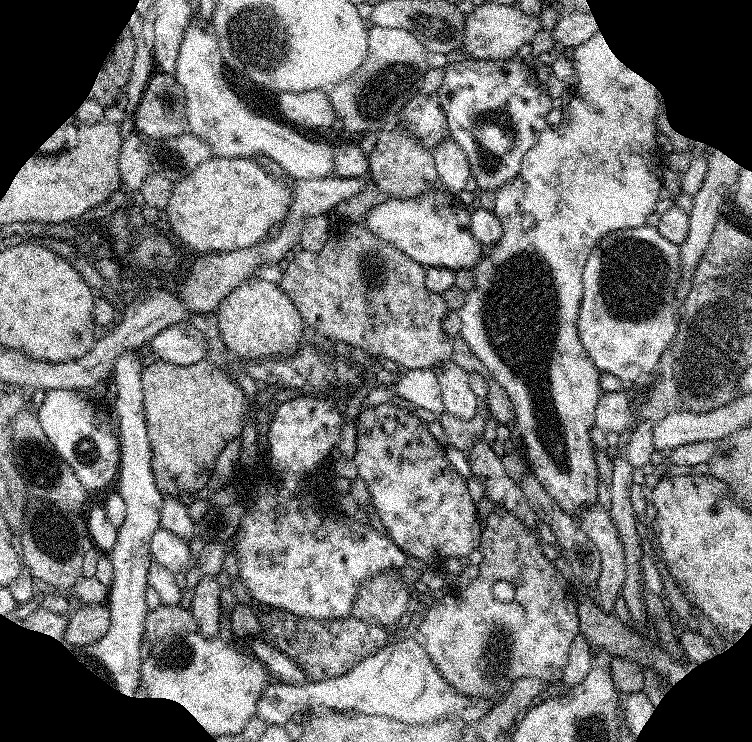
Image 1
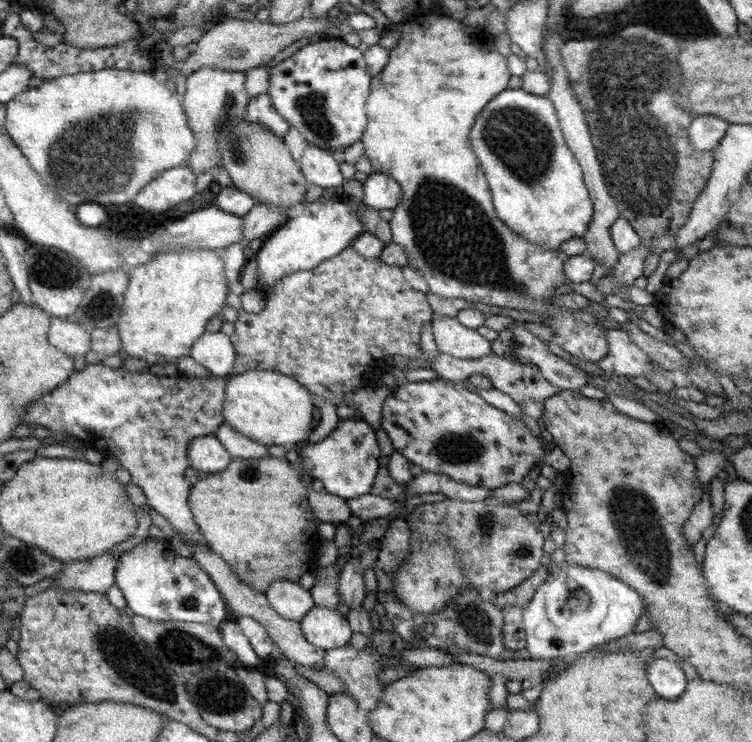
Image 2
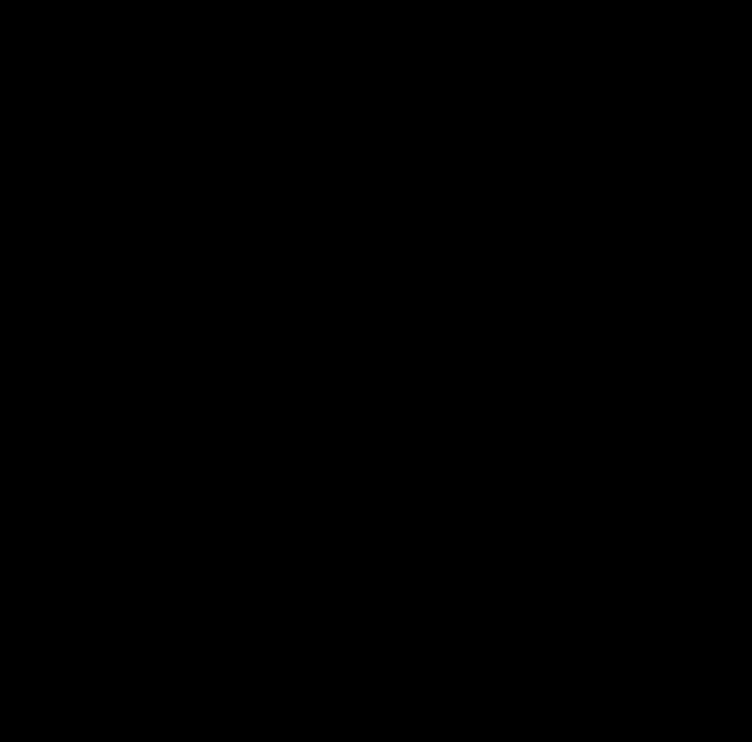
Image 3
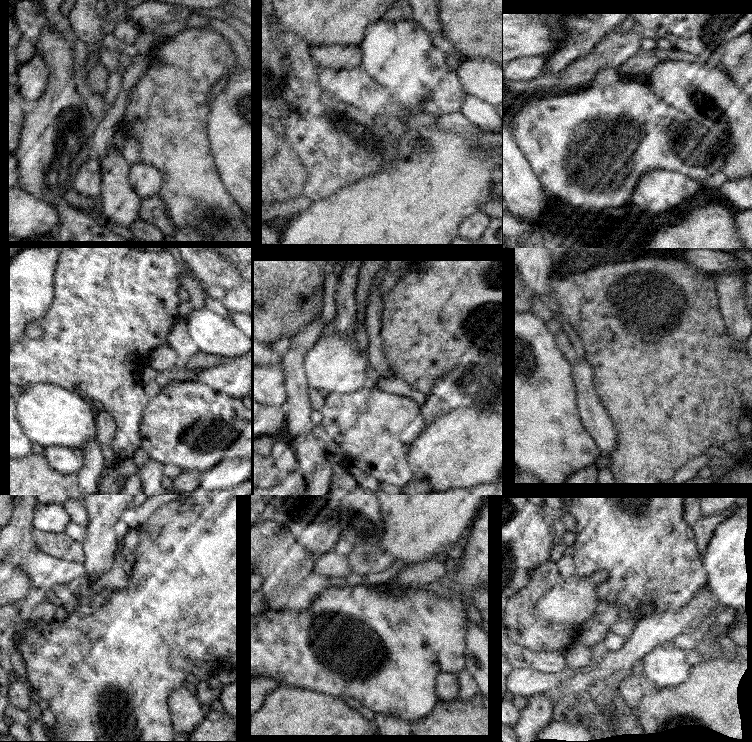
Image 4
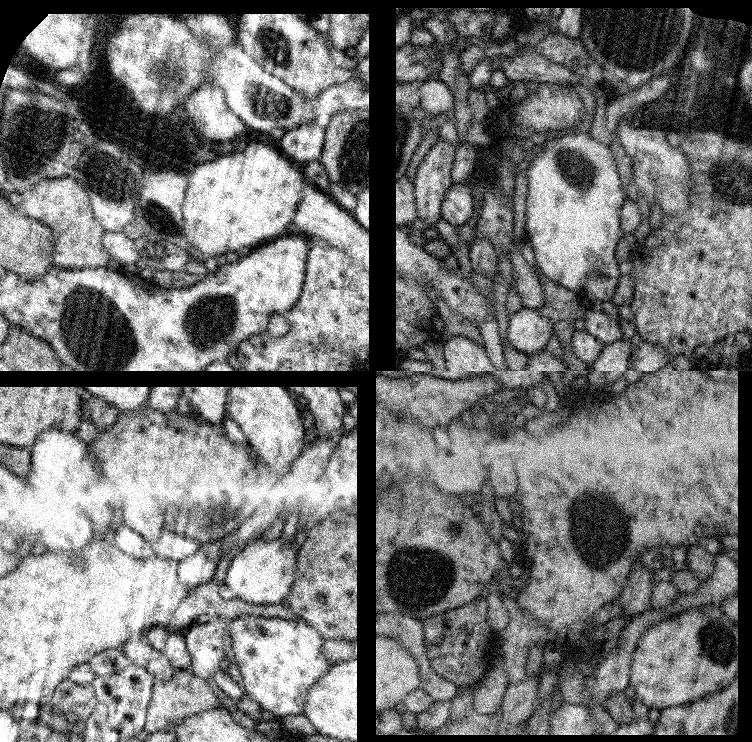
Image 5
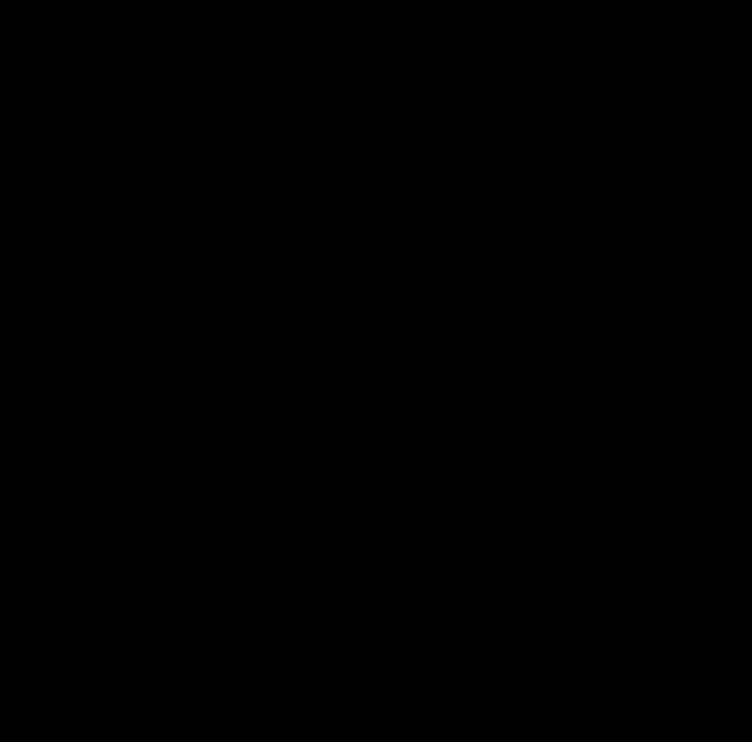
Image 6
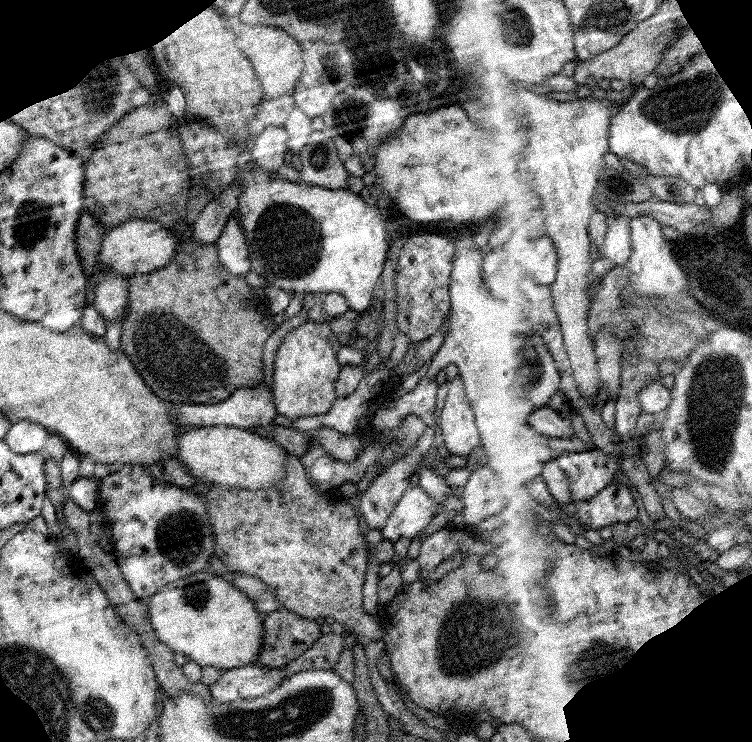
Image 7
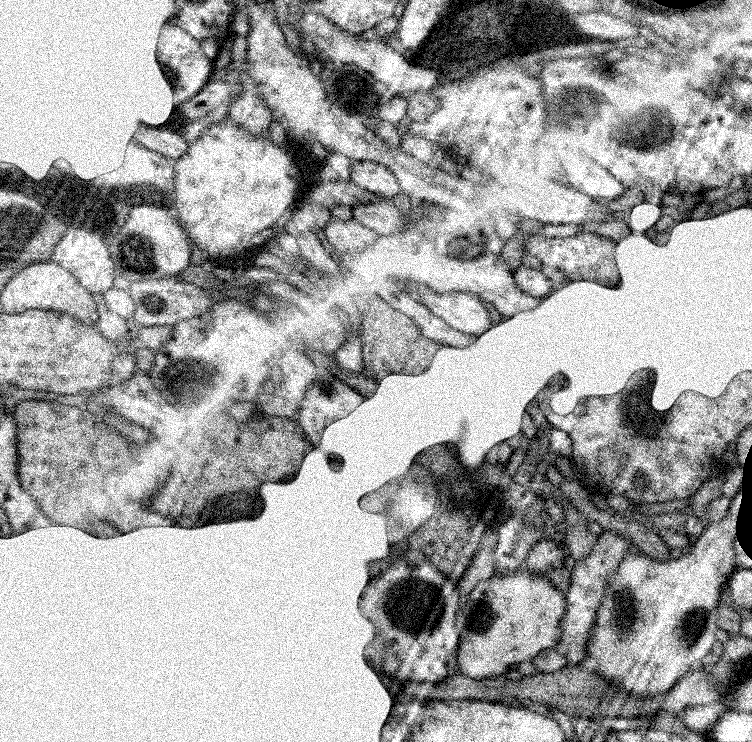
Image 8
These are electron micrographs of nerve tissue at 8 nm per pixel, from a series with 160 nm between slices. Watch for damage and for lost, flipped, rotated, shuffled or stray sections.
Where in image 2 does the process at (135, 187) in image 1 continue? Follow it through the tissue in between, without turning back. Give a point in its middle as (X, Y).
(68, 336)

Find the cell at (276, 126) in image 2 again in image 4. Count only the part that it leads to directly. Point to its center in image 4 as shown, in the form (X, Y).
(33, 77)

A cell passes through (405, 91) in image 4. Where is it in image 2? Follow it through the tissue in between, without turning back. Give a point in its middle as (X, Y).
(159, 585)

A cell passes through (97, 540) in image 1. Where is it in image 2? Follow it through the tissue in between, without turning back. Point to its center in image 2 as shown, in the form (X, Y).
(232, 634)

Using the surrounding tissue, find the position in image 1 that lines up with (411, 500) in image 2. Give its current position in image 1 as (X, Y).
(329, 496)

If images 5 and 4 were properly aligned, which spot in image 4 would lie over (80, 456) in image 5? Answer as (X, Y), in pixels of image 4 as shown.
(410, 25)

